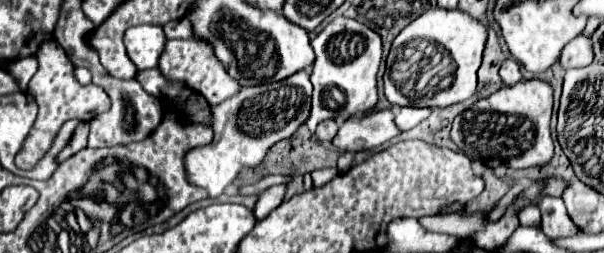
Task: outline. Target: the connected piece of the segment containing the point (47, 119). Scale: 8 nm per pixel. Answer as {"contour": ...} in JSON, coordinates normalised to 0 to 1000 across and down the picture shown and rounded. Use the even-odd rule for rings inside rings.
{"contour":[[[93,162],[70,170],[60,209],[60,233],[63,233],[66,265],[63,265],[63,289],[56,296],[56,320],[50,320],[46,368],[60,391],[60,407],[66,423],[66,447],[63,447],[66,486],[56,494],[56,510],[50,518],[50,542],[43,549],[43,573],[30,605],[33,660],[56,660],[76,613],[76,597],[86,573],[86,549],[96,534],[96,518],[109,486],[109,470],[146,478],[156,455],[179,439],[184,419],[182,387],[172,352],[142,352],[123,312],[123,257],[116,249],[113,217]],[[70,202],[76,202],[76,209],[70,217]]]}

